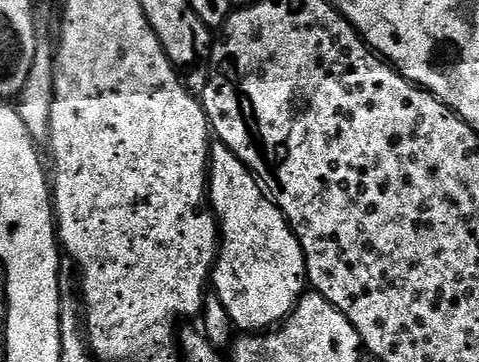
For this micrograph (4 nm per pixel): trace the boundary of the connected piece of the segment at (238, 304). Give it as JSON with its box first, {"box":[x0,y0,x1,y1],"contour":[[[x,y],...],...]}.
{"box":[207,142,307,334],"contour":[[[220,142],[209,149],[207,200],[221,229],[221,247],[217,249],[211,277],[212,291],[227,306],[227,314],[231,314],[238,333],[264,334],[286,320],[307,291],[301,244],[257,177]]]}

